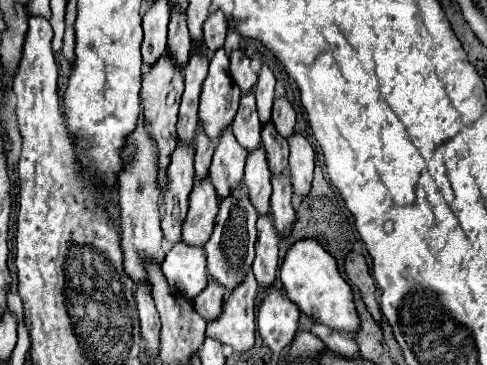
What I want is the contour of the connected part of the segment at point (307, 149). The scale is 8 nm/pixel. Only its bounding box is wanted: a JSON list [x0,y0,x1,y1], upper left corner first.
[288,133,314,199]

